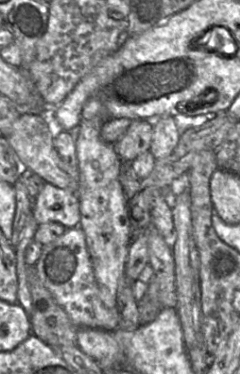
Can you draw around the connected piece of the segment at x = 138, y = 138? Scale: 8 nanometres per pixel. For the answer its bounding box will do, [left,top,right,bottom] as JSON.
[114,120,154,162]

